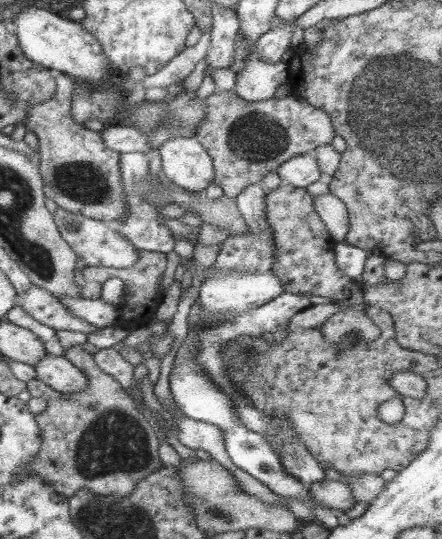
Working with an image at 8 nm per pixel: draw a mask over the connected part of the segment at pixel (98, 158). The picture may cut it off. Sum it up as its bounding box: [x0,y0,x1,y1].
[22,73,128,229]

